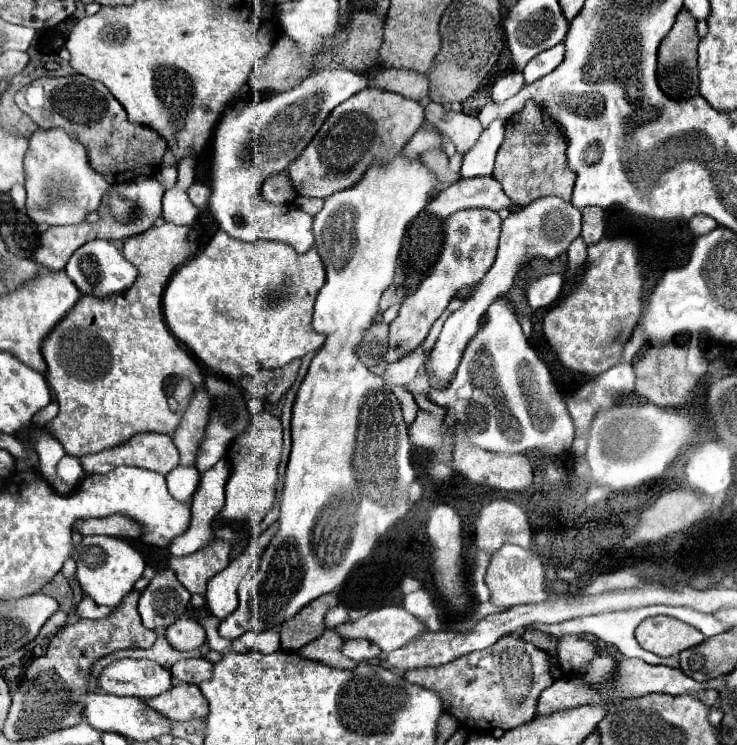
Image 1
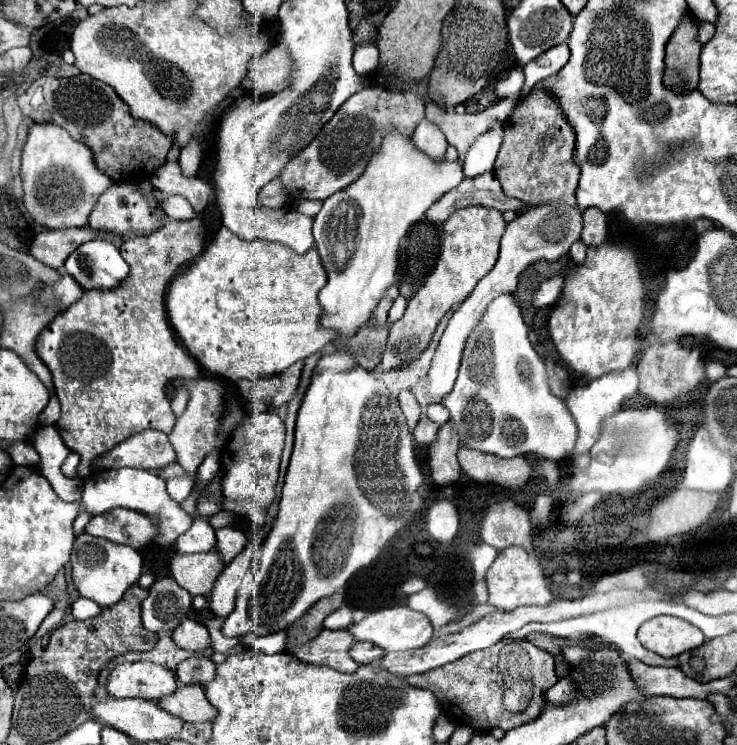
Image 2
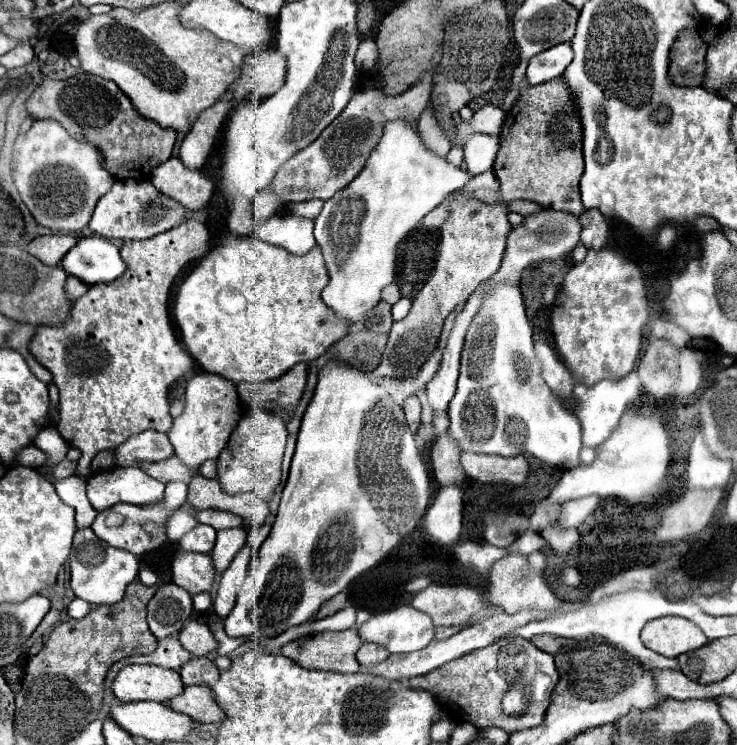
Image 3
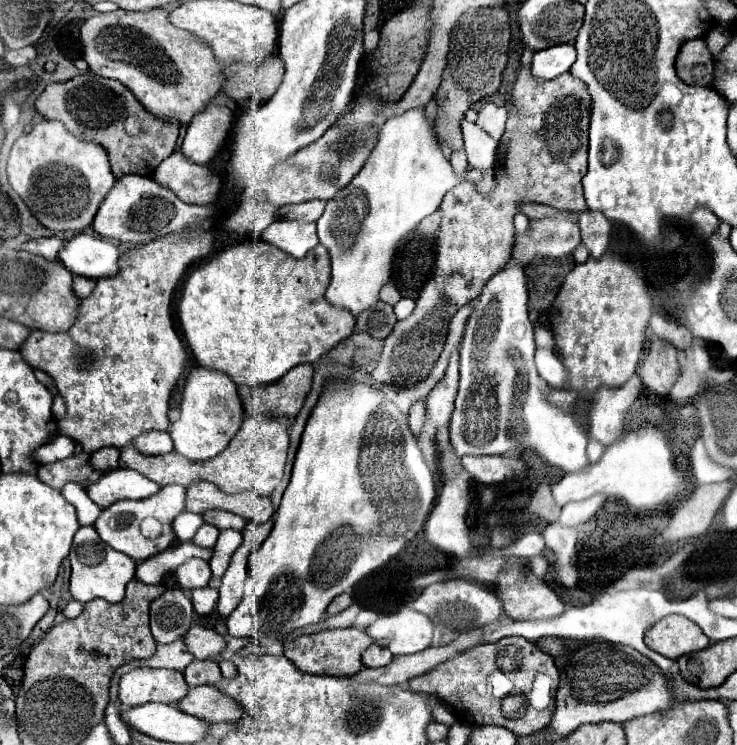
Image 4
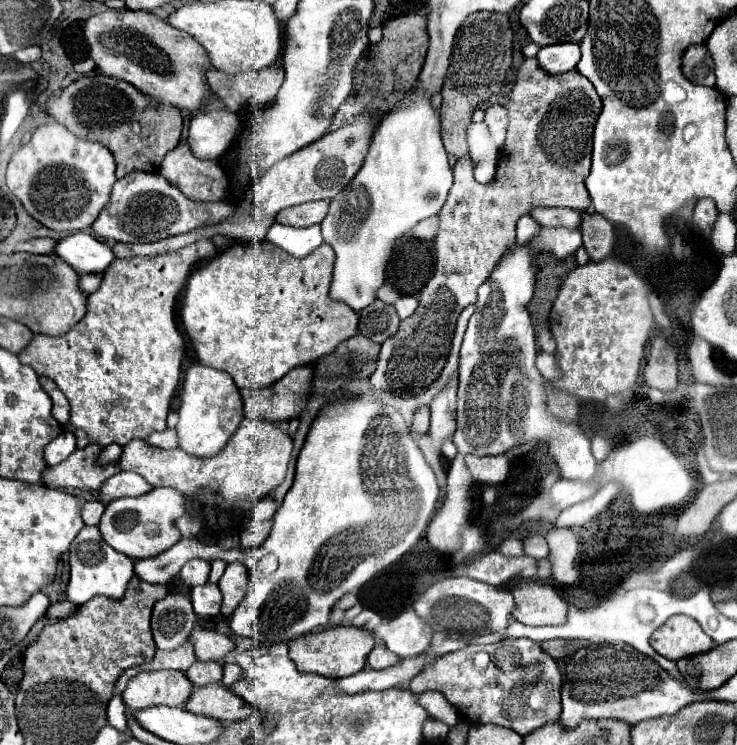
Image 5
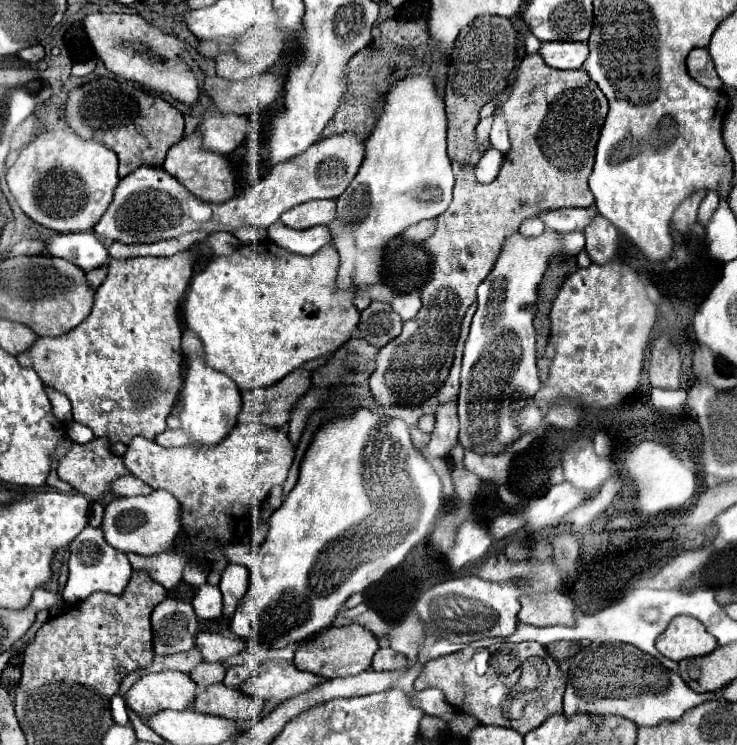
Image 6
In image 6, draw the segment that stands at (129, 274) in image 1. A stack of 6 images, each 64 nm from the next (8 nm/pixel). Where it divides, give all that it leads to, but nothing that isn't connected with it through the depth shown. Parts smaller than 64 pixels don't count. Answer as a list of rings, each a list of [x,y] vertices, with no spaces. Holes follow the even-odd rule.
[[[74,232],[74,234],[56,234],[46,238],[50,256],[64,258],[76,264],[80,270],[88,272],[102,268],[110,262],[106,246],[92,232]]]

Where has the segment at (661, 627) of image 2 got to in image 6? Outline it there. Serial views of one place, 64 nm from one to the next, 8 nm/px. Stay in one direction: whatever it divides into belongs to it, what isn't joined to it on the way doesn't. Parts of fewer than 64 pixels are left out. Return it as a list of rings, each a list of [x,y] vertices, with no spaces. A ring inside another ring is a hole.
[[[676,616],[656,638],[656,648],[674,662],[694,656],[706,656],[716,646],[716,638],[708,634],[700,620],[692,616]]]

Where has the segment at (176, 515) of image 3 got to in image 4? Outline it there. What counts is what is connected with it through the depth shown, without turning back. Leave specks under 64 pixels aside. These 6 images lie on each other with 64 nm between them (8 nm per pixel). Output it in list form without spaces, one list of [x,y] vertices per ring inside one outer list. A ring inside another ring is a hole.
[[[182,512],[176,520],[174,520],[174,524],[172,524],[172,528],[174,528],[174,534],[176,534],[176,538],[180,540],[180,542],[186,542],[186,540],[190,540],[192,536],[194,536],[194,532],[202,526],[202,516],[200,514],[192,514],[192,512]]]

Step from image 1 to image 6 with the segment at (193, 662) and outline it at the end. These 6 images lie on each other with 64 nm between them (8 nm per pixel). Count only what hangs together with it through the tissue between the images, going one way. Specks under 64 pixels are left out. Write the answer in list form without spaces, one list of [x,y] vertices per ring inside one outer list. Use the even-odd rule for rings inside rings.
[[[202,662],[198,664],[192,672],[190,678],[198,684],[198,686],[210,686],[210,684],[218,684],[224,680],[224,666],[222,664],[210,664],[210,662]]]

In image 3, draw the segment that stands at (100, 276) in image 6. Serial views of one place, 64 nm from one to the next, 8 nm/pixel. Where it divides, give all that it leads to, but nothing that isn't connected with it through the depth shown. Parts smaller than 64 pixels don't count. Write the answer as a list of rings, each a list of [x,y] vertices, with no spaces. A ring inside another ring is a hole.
[[[72,276],[66,278],[64,292],[66,292],[66,298],[68,298],[68,300],[78,300],[86,290],[88,290],[88,286],[86,286],[86,284],[80,284],[80,280],[76,280],[76,278],[72,278]]]

